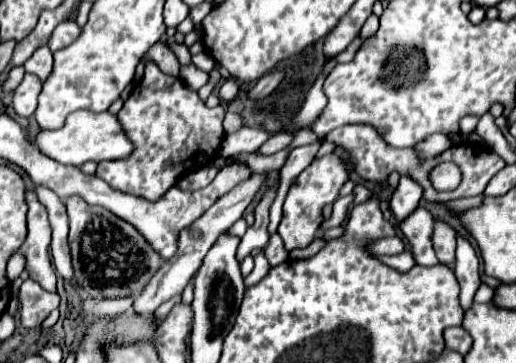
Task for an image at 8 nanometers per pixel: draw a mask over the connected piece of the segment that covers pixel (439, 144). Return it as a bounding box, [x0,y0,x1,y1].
[415,134,451,156]

